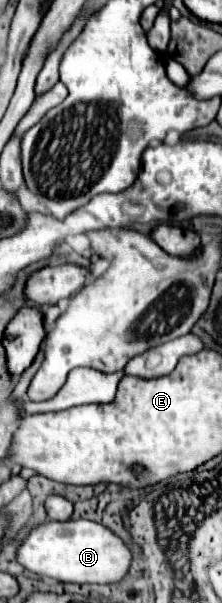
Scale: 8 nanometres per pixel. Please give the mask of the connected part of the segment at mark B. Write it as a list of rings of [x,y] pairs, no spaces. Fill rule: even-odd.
[[[67,520],[67,522],[43,522],[35,526],[27,538],[19,544],[17,562],[47,578],[55,578],[59,582],[77,582],[77,584],[111,584],[119,582],[131,562],[131,552],[109,528],[91,522],[91,520]]]

